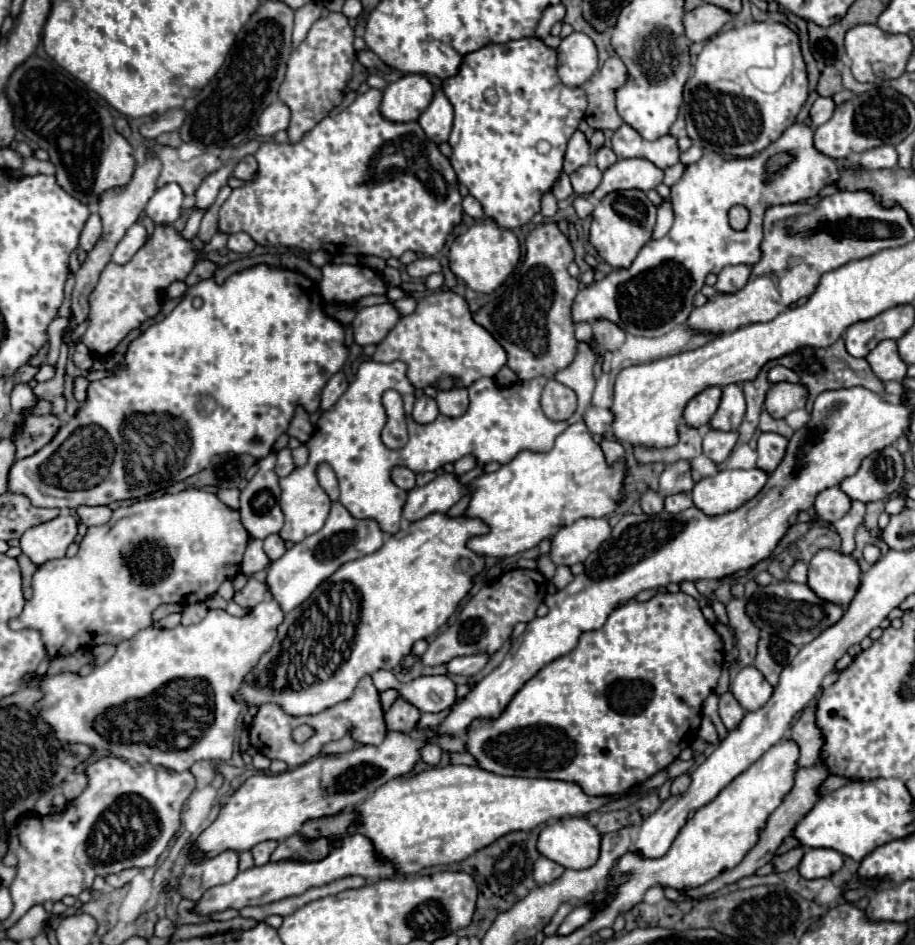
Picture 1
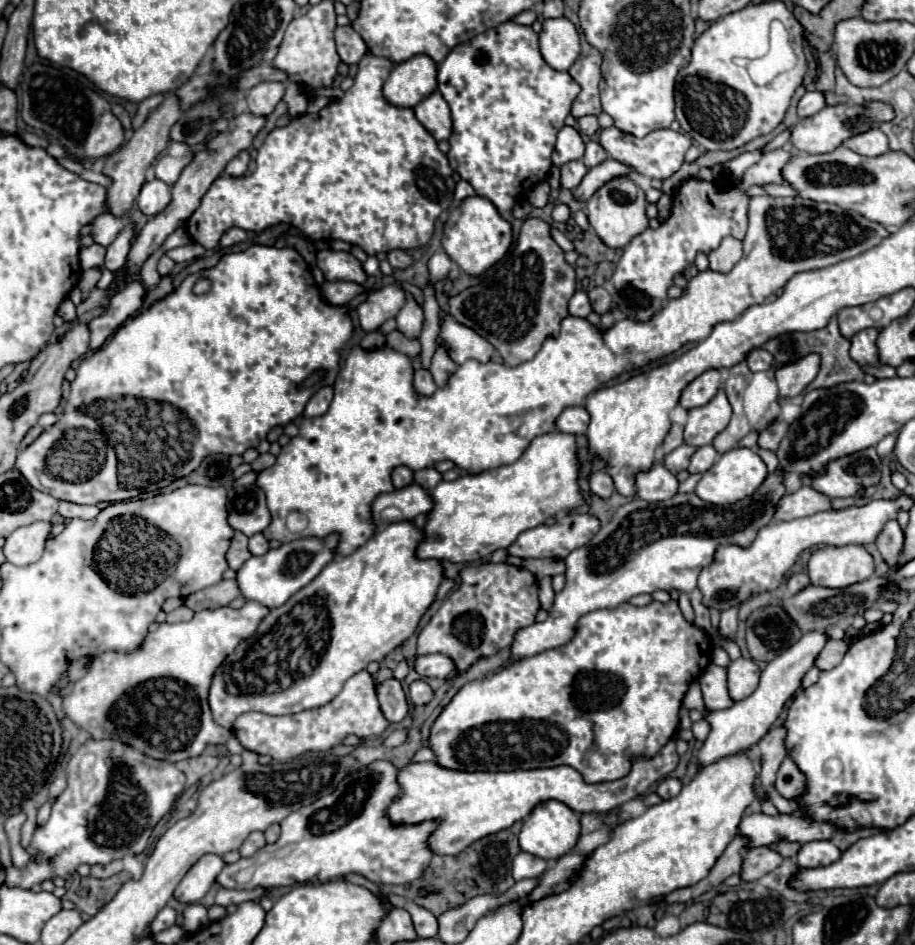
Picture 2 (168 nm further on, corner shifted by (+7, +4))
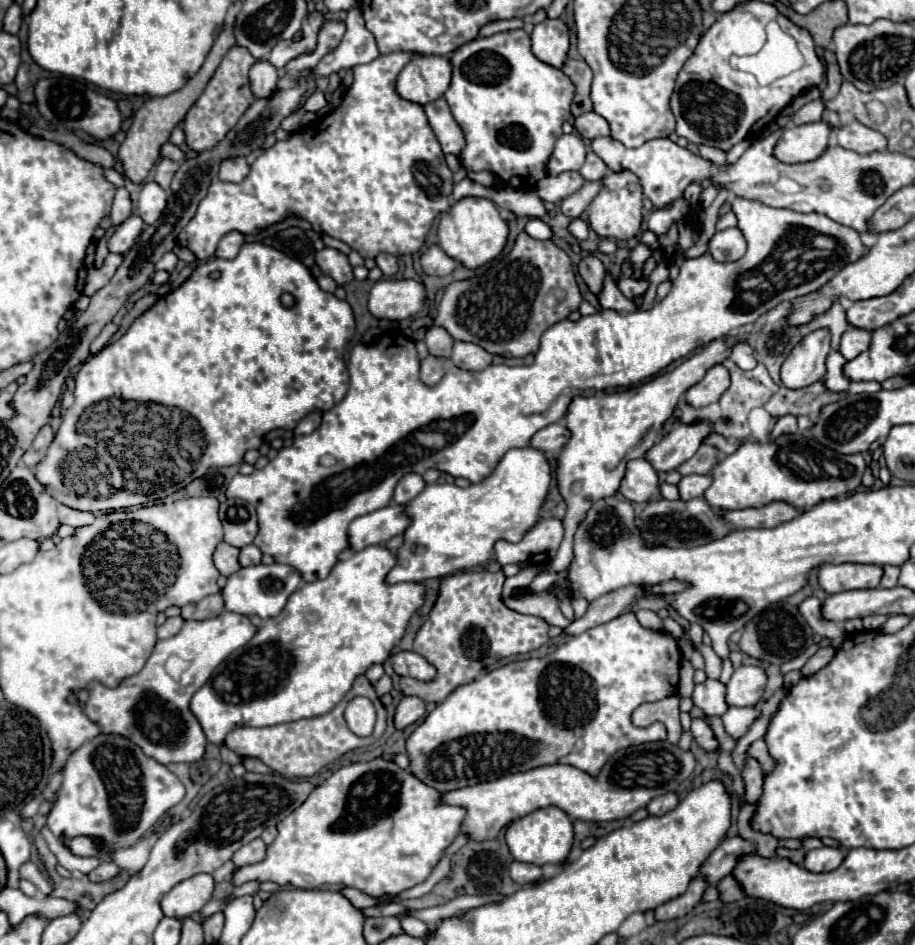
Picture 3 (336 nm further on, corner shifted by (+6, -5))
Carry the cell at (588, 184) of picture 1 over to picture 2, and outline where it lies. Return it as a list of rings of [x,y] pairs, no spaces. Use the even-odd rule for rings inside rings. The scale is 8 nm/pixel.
[[[574,161],[574,163],[566,163],[560,167],[560,185],[564,189],[576,189],[582,181],[582,177],[586,175],[586,165],[582,161]]]

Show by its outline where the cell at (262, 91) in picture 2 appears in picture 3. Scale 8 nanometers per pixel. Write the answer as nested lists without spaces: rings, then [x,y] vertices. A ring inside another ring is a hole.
[[[261,60],[251,68],[249,78],[251,78],[251,92],[257,100],[271,98],[277,88],[277,82],[279,82],[279,72],[267,60]]]

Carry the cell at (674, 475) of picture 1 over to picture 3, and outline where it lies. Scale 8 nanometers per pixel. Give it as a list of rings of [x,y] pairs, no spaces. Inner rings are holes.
[[[701,444],[699,448],[701,452],[695,454],[691,460],[683,462],[677,472],[681,476],[687,476],[687,474],[703,474],[703,472],[709,472],[713,466],[715,466],[715,448],[713,446],[707,446],[707,444]]]

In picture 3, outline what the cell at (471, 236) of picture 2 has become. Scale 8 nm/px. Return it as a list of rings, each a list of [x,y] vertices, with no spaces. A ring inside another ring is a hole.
[[[463,198],[451,206],[447,214],[441,216],[439,222],[439,246],[449,254],[453,260],[461,262],[465,268],[475,270],[497,258],[509,236],[507,222],[499,216],[497,206],[487,198]]]

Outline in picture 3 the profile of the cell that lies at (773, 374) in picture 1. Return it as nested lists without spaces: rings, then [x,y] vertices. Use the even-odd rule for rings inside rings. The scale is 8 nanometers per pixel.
[[[737,344],[731,352],[731,360],[741,368],[741,370],[751,370],[757,366],[753,348],[749,344]]]

